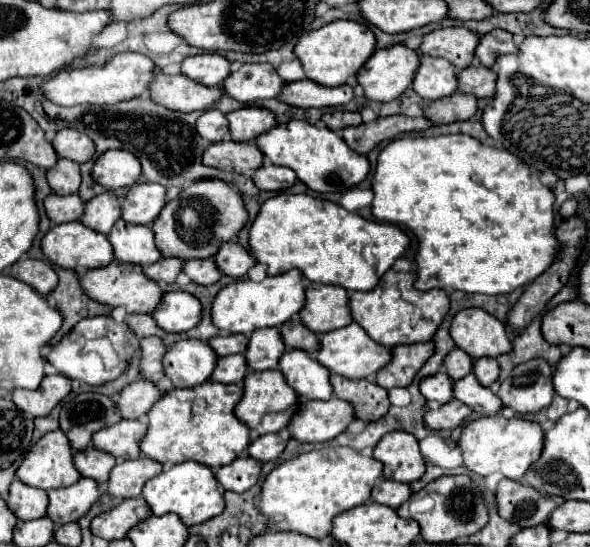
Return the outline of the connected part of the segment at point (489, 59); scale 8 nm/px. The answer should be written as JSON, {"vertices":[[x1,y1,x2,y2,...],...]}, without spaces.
{"vertices":[[502,29,486,33,476,47,476,57,484,67,492,67,498,55,508,55,508,53,518,53,518,47,514,43,512,33,504,33]]}

